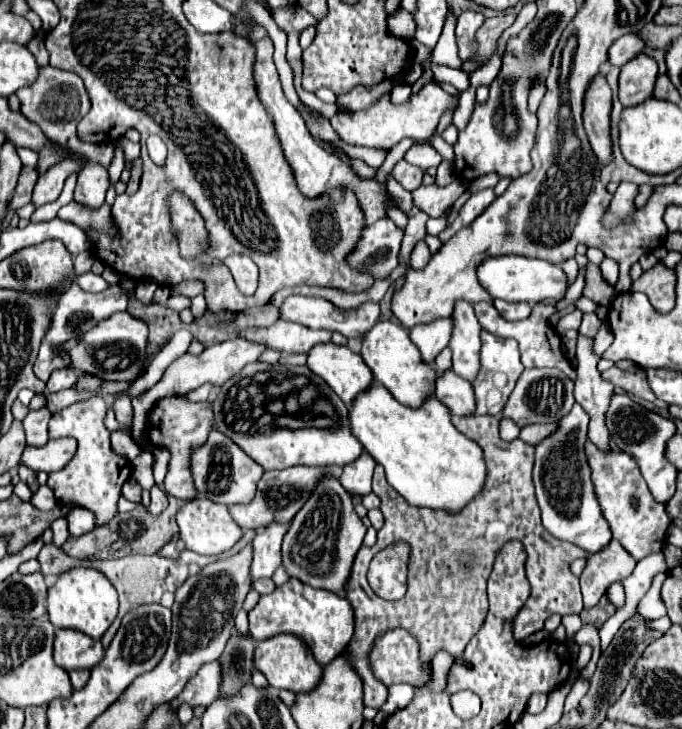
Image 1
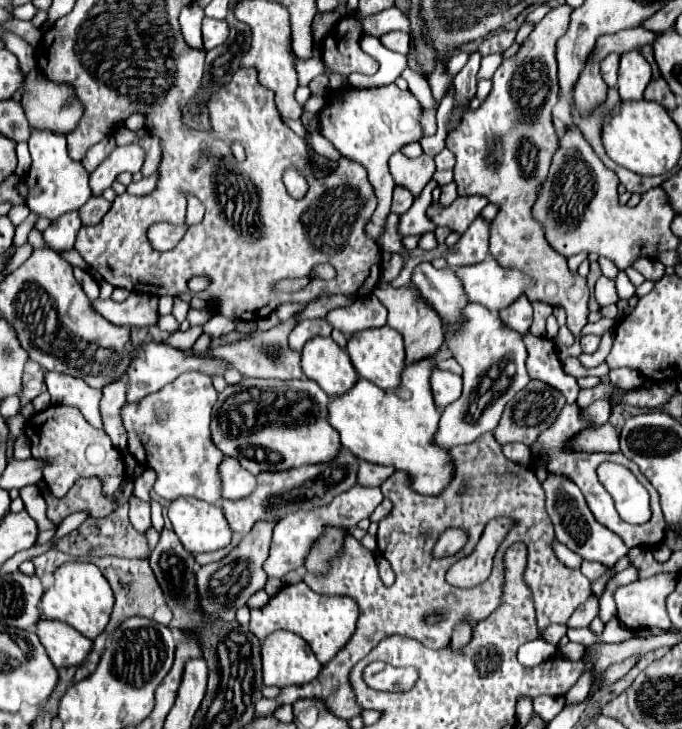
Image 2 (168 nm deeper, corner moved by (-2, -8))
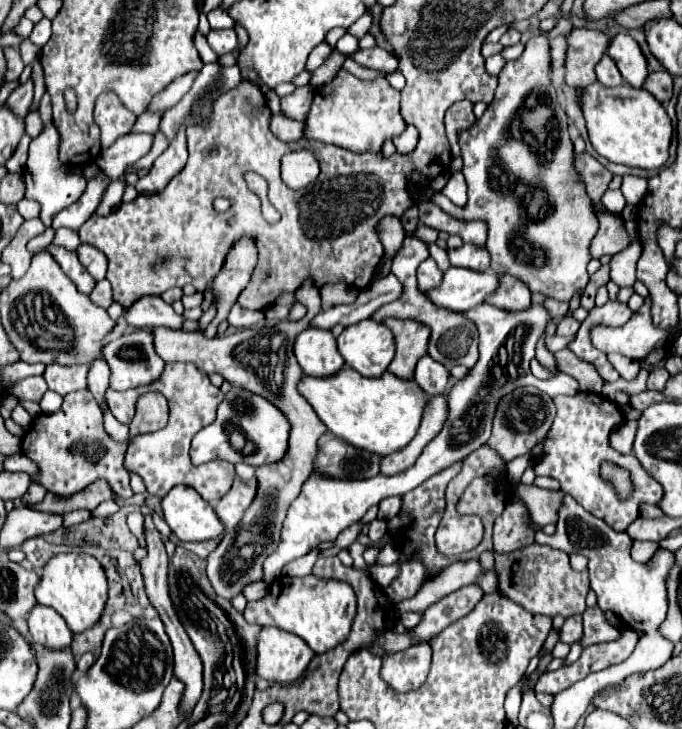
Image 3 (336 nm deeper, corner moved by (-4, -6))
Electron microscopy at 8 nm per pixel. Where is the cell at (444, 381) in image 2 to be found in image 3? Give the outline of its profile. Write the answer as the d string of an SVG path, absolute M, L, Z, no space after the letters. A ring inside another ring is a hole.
M426 354L418 360L414 380L426 392L426 396L436 396L436 394L448 392L450 372L440 362L436 362L430 354Z

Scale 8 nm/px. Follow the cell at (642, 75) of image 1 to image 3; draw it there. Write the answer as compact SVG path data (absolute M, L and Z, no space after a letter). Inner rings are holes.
M624 32L616 34L606 48L606 54L616 62L624 82L640 88L648 76L648 62L636 40Z

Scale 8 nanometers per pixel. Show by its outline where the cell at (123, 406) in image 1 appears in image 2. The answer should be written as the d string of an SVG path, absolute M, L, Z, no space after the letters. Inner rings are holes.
M118 380L114 384L108 384L102 390L102 416L106 424L106 434L112 438L114 446L122 450L126 446L126 428L122 422L122 408L126 404L126 382Z

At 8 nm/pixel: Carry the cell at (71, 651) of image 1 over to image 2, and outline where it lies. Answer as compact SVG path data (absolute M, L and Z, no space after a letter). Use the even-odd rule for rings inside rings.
M42 618L38 622L36 630L40 642L44 644L52 664L56 668L68 668L68 666L80 666L86 656L92 652L94 642L86 636L78 634L76 628L70 628L64 622L54 622Z

